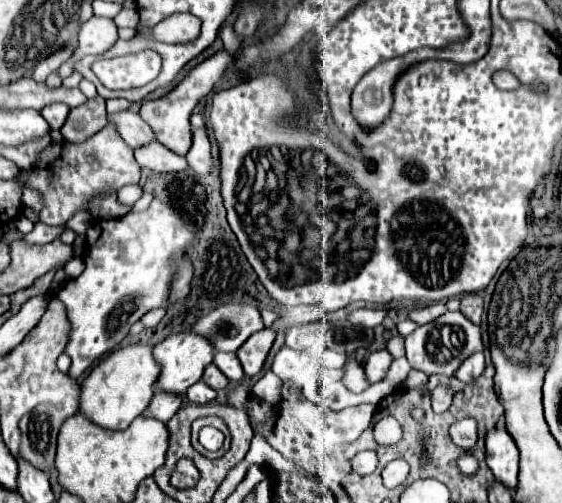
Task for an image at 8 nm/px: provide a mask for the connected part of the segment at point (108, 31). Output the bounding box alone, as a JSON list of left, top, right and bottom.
[58,16,118,78]

